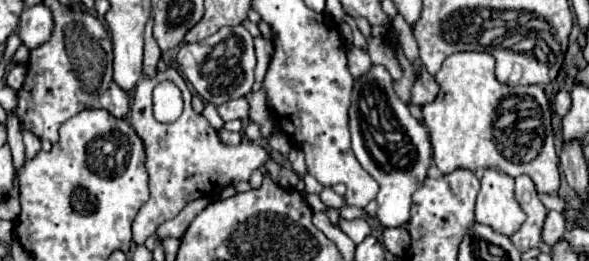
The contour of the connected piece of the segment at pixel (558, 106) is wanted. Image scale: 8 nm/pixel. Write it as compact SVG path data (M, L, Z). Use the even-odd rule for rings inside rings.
M559 90L555 96L555 112L563 118L571 108L571 94L567 90Z

